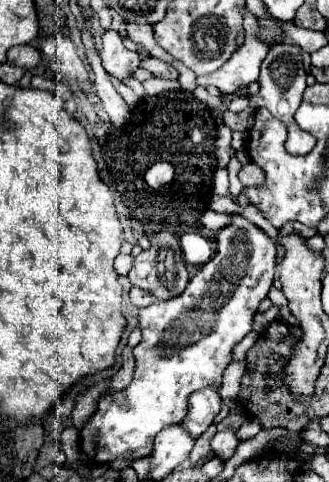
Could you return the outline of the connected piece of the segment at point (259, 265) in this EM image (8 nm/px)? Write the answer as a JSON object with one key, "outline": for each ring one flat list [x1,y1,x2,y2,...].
{"outline":[[232,214,232,224,218,232,218,252,204,264,198,274,188,282,180,298,166,302,154,302,140,308,140,330,142,342,134,348,136,372,130,386,116,394,104,394,98,400,96,414,88,420,84,430,80,430,80,446,94,462,114,462,114,460,138,460,152,452,156,434,170,426,180,424,188,410,188,396,200,388,222,384,222,372,232,362,232,348,252,330,254,314,258,304,266,298,274,274,276,274,276,244,260,228,250,224,238,214]]}

